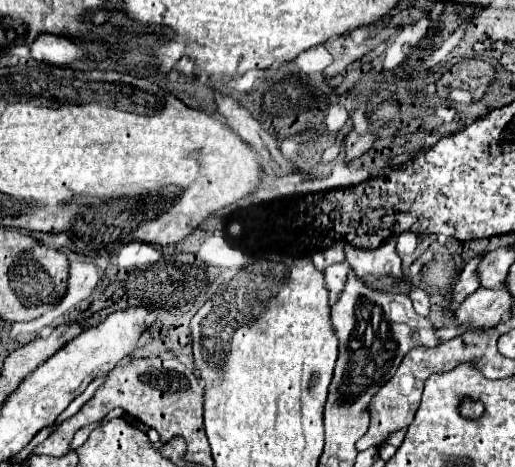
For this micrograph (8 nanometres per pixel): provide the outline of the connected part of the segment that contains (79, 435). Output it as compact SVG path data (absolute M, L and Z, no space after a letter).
M101 421L97 423L92 423L91 425L86 425L79 429L72 440L71 443L71 450L75 451L78 447L80 447L85 441L87 440L87 437L89 437L90 432L93 431L93 429L96 429L98 426L101 425Z

